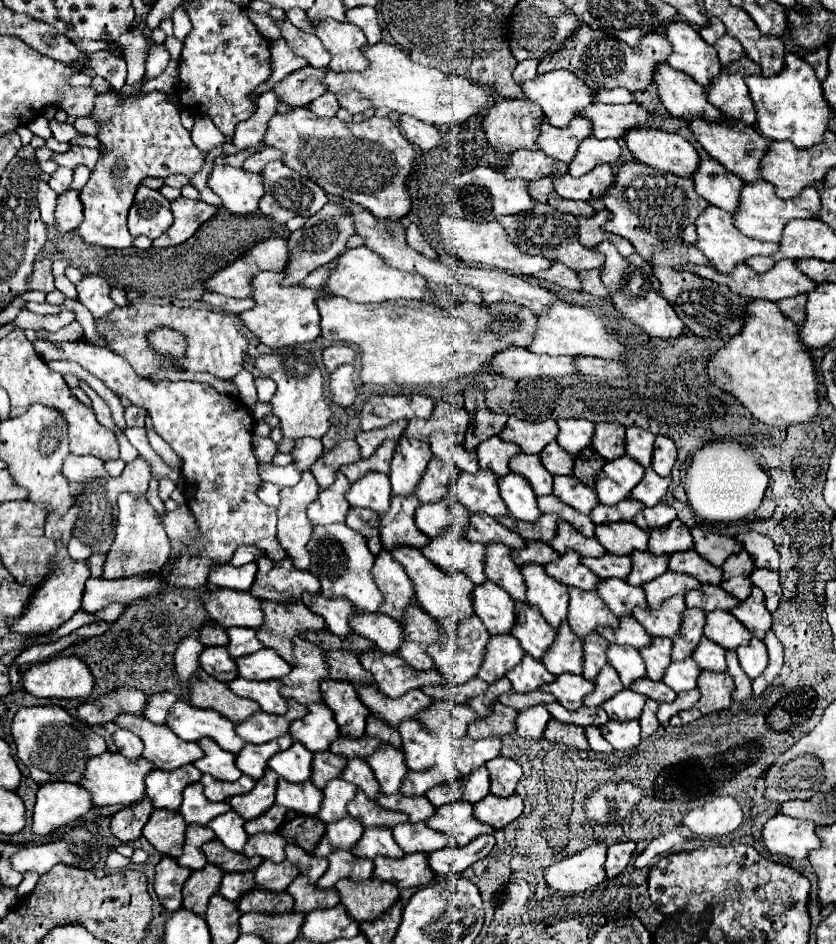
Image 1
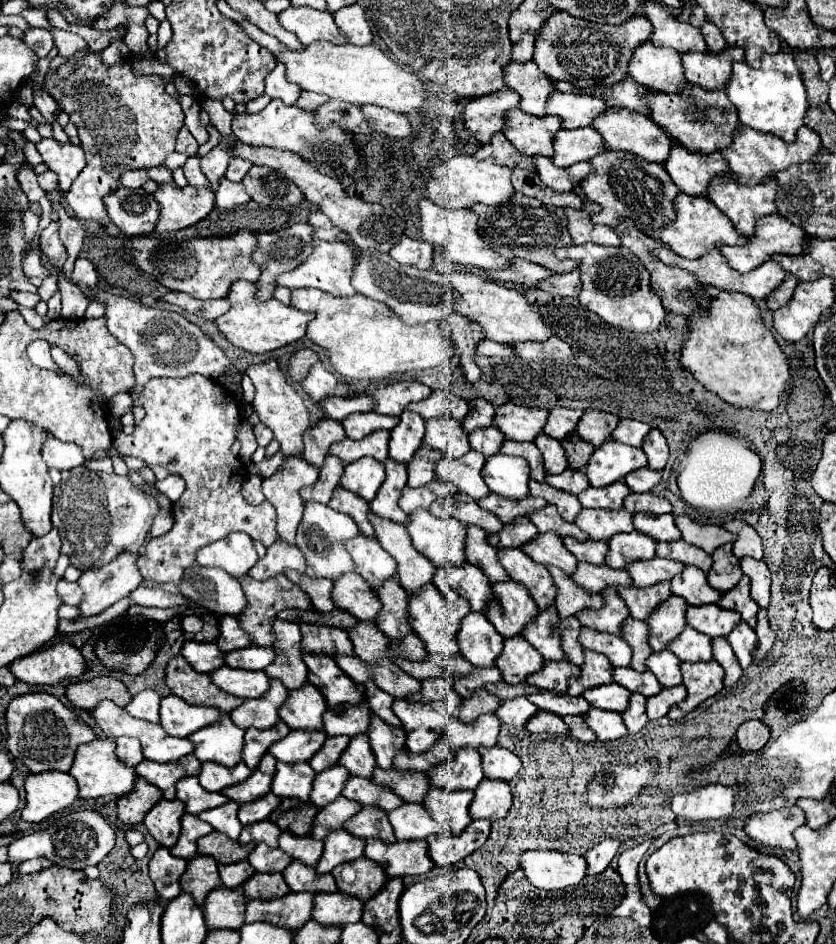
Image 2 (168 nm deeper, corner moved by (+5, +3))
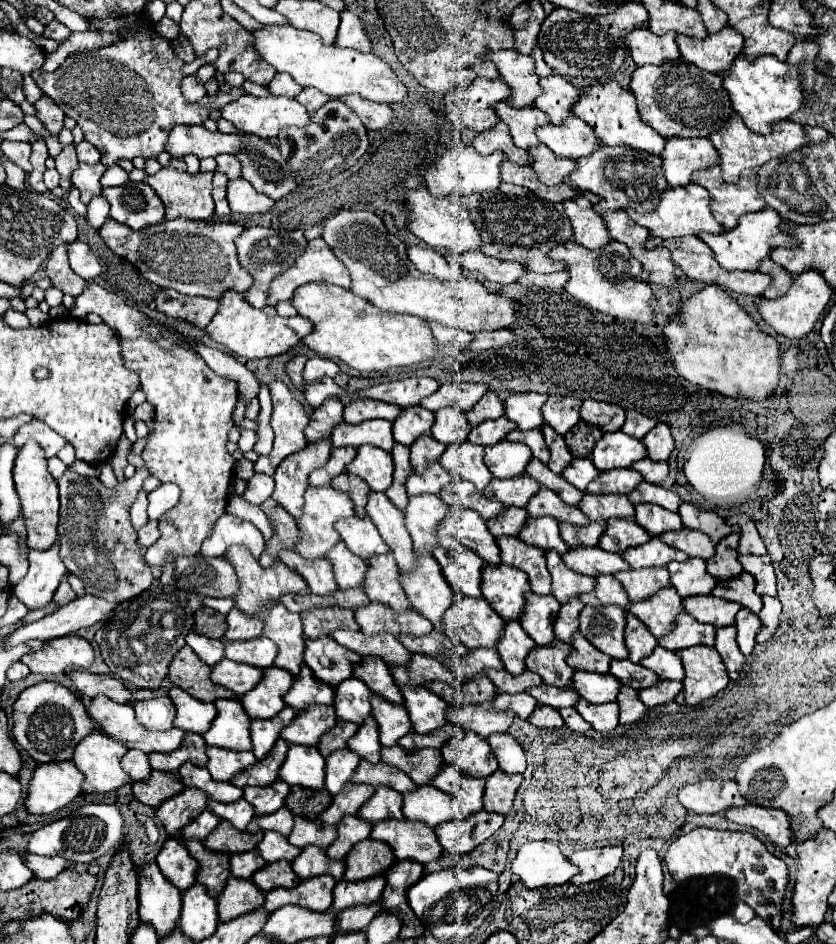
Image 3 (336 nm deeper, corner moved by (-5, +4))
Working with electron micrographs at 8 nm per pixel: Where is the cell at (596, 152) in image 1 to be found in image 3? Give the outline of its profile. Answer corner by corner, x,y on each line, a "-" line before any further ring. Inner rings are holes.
567,116
559,126
539,126
535,128
535,134
541,144
549,146
557,156
567,158
587,156
599,146
599,140
595,140
591,128
587,128
587,124
583,124
583,120
579,120
577,116

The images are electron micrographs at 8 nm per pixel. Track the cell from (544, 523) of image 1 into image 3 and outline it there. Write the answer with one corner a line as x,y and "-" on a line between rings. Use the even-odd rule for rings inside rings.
523,474
523,476
509,478
509,480
493,478
487,484
483,494
487,498
497,498
503,506
525,508
525,504
529,502
531,496
535,496
537,490
539,490
539,482
535,482
529,474

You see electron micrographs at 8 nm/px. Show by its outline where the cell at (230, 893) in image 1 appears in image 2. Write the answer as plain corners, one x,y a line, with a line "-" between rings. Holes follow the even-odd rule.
239,861
239,863
233,863
233,865
219,865
221,883
227,889
241,887
253,873
255,873
255,869
249,865
249,861

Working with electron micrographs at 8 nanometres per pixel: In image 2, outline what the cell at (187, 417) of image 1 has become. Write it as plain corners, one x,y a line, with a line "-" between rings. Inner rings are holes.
189,375
183,379
155,377
155,379
149,379
149,383
145,383
141,403
143,403
143,409
147,411
145,419
135,427
135,431
131,435
121,433
117,437
117,449
123,455
143,459
149,467
159,465
163,459
167,469
175,475
181,475
187,485
181,499
171,509
173,517
175,517
173,529
161,537
151,539
145,545
145,553
139,561
143,579
151,581
151,583
179,583
183,579
185,571
197,565
197,559
195,559
197,551
205,545
211,545
213,541
227,537
229,533
243,531
251,539
257,539
265,547
271,547
277,541
275,509
269,501
263,501
261,505
251,505
245,501
245,497
241,495
241,485
247,477
247,471
245,471
245,465
241,463
241,459
235,457
231,451
237,423
241,421
241,409
239,409
237,397
229,389
221,387
215,379
201,377
201,375

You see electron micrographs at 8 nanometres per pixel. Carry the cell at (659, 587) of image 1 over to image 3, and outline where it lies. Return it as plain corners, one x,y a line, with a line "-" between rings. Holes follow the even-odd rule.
651,538
643,546
627,548
621,554
621,558
627,560
627,564
631,568
651,568
651,566
667,566
671,560
683,562
689,556
683,554
683,552
679,552
677,548
671,548
671,546
663,544
661,538

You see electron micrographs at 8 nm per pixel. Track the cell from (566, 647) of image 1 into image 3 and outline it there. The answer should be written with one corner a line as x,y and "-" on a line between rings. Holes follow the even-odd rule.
535,592
525,594
525,606
519,616
519,622
523,630
535,640
539,646
551,644
555,640
553,634
553,620
559,612
561,604
549,594
549,596
539,596

